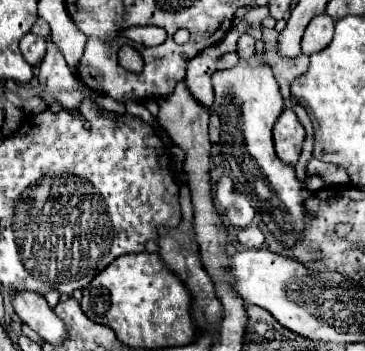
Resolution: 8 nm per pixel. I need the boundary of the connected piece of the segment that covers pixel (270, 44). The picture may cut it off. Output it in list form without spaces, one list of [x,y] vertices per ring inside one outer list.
[[[264,29],[264,55],[266,55],[266,63],[272,67],[274,71],[274,77],[280,85],[280,91],[282,91],[282,97],[284,99],[294,99],[294,95],[290,93],[290,85],[302,77],[308,69],[308,57],[306,55],[300,55],[296,59],[286,59],[282,55],[278,55],[276,51],[276,39],[278,39],[278,31],[274,29]]]

